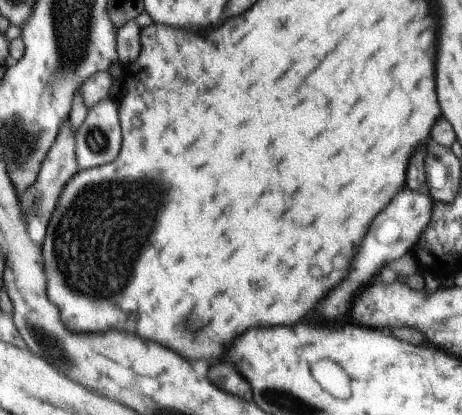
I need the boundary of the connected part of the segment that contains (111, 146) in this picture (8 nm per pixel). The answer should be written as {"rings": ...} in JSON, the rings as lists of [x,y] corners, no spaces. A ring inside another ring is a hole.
{"rings":[[[108,98],[88,109],[83,124],[75,132],[79,168],[99,167],[118,156],[123,138],[118,107]]]}

